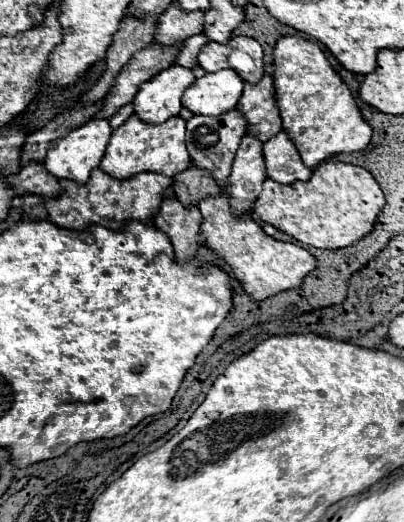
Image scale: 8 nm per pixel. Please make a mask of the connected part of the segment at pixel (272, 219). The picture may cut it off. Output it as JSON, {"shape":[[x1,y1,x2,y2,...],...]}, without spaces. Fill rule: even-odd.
{"shape":[[327,159,321,167,313,169,309,181,281,185,267,179,261,195,253,203,253,213,257,219,275,225,305,245,339,249,365,237,373,229,383,205,383,191,367,169]]}

